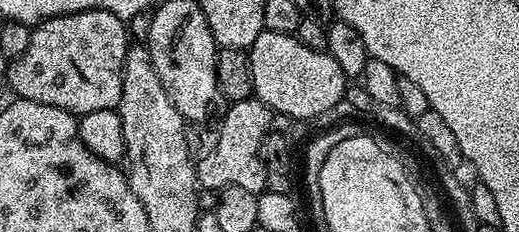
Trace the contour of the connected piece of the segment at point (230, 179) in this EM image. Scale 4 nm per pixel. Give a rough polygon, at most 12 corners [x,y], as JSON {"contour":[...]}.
{"contour":[[253,96],[227,107],[194,146],[196,181],[259,194],[273,111]]}

